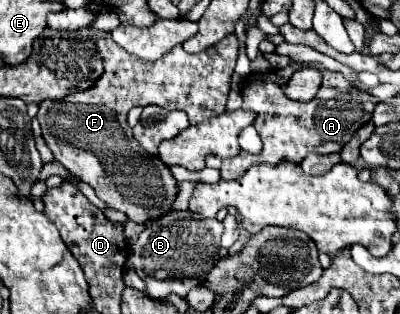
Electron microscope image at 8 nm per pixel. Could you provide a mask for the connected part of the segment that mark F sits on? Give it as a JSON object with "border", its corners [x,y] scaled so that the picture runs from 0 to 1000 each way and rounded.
{"border":[[[570,111],[560,131],[490,175],[465,169],[445,143],[395,194],[345,188],[300,156],[275,118],[245,124],[240,143],[260,188],[260,239],[240,271],[220,290],[180,296],[160,322],[105,322],[90,373],[105,404],[105,436],[145,519],[235,596],[240,621],[270,659],[315,678],[335,710],[365,717],[430,672],[445,589],[400,506],[370,500],[330,449],[315,366],[335,334],[365,341],[365,315],[420,315],[420,347],[460,354],[480,398],[560,360],[595,182],[595,124],[590,111]]]}

